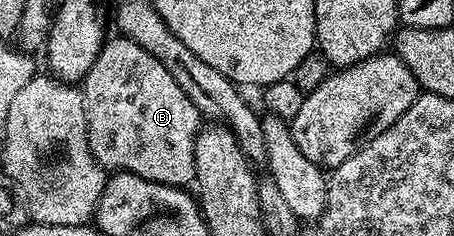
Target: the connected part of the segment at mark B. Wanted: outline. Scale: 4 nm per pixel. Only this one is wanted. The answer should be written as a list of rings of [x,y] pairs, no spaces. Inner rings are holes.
[[[111,36],[102,42],[96,63],[82,78],[80,88],[87,117],[87,141],[104,170],[122,170],[181,187],[194,181],[194,144],[200,114],[156,55],[148,55],[132,39]]]

